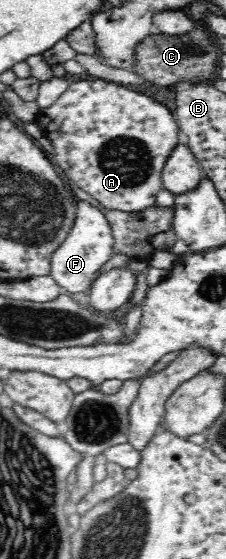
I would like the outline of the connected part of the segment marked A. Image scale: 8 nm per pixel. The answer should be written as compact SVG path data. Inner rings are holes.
M81 79L79 82L73 82L66 86L65 92L61 96L57 96L57 101L49 108L43 108L35 117L35 125L43 133L46 140L51 142L53 148L53 158L57 162L65 174L65 178L79 186L83 192L87 192L89 196L97 200L105 209L121 212L141 212L145 208L149 208L155 204L156 192L163 187L162 172L167 156L176 147L176 144L183 141L180 135L179 126L171 113L171 110L161 103L157 103L155 98L147 96L144 93L131 91L128 87L121 86L105 80L87 81Z

